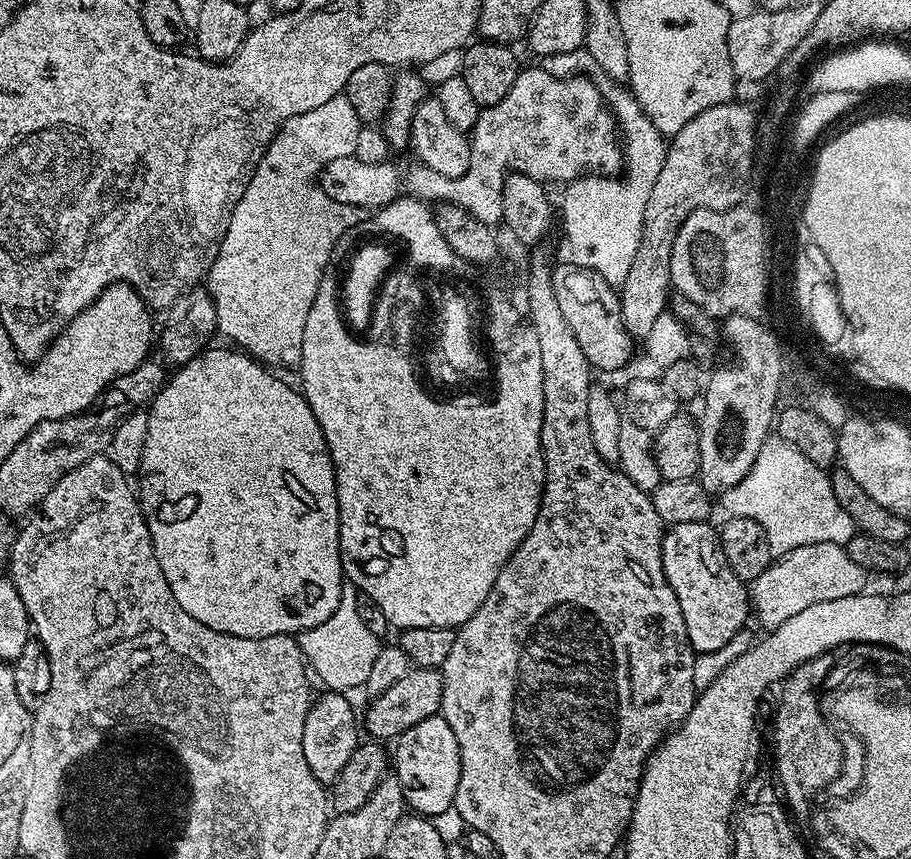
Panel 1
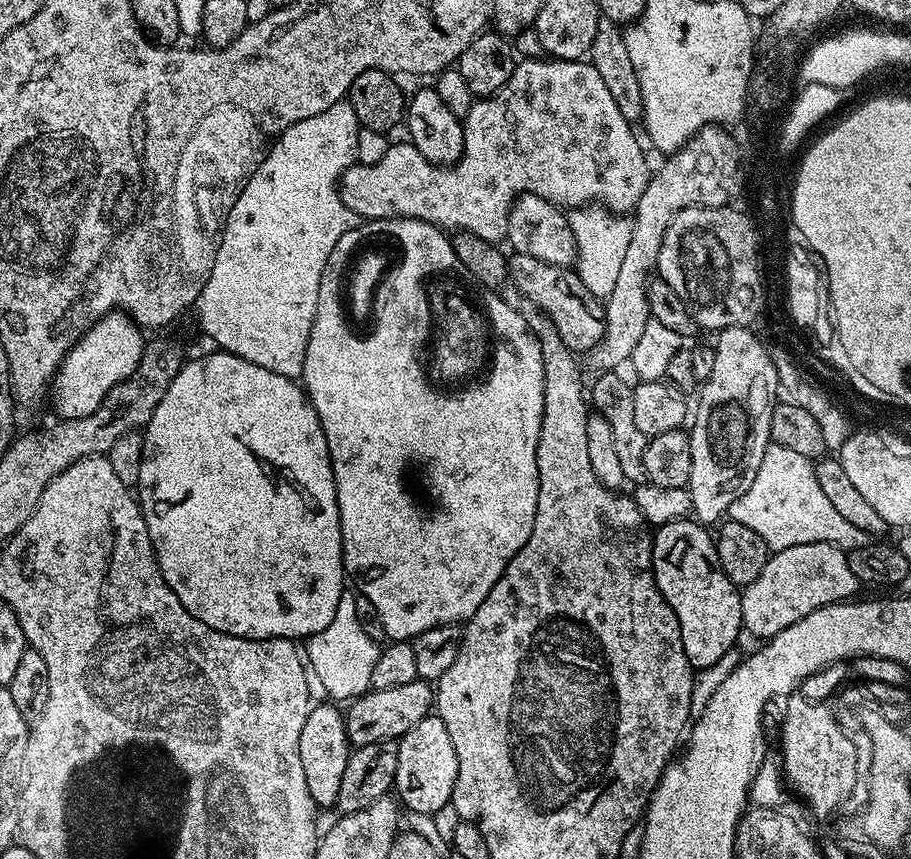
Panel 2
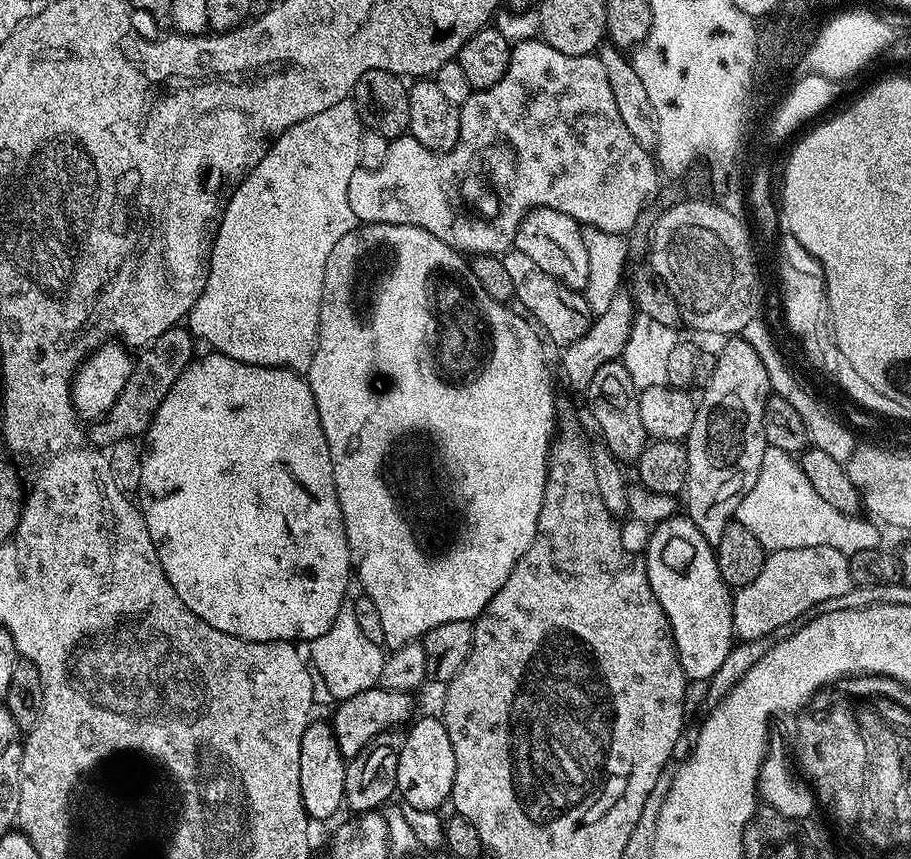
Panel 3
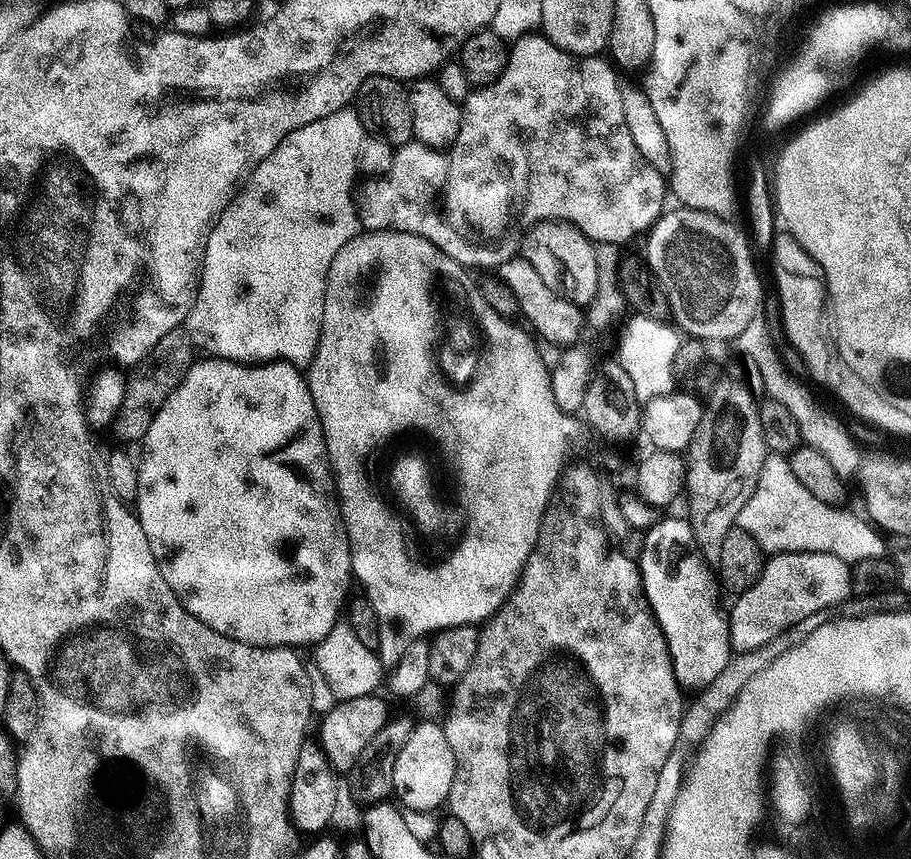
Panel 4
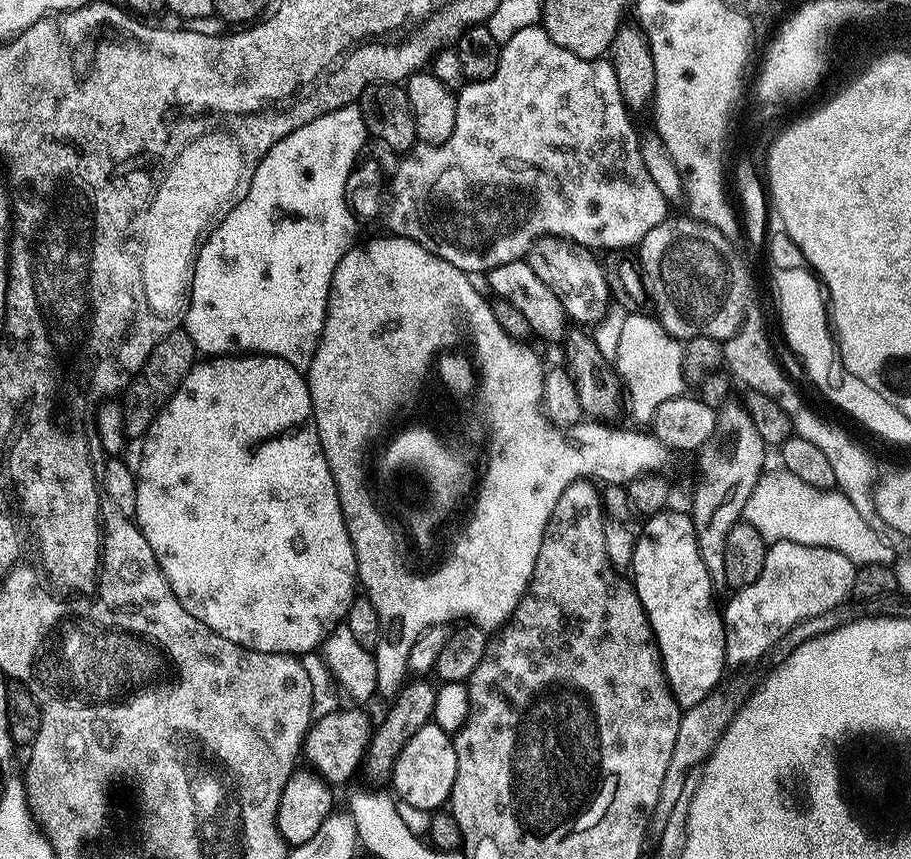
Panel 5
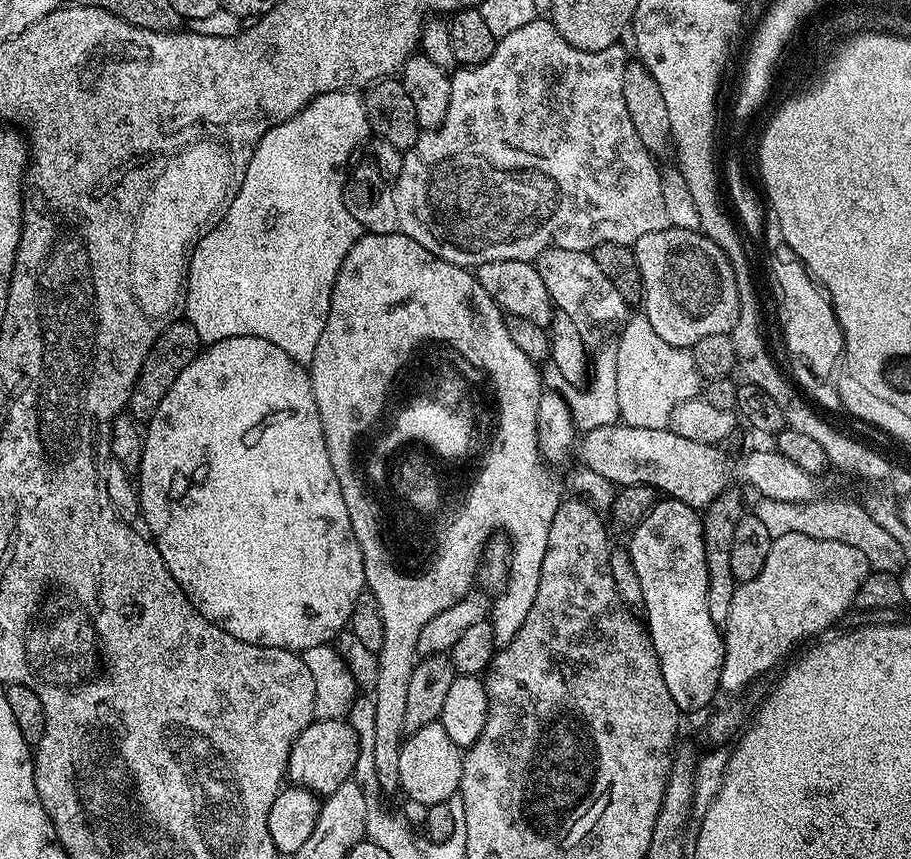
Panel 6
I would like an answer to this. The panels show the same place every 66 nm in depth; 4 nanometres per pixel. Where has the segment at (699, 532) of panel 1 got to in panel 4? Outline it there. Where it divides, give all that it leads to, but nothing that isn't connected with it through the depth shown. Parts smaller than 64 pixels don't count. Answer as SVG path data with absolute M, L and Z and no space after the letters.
M657 519L643 536L644 545L638 555L640 585L668 643L676 680L684 690L705 688L726 670L734 655L728 617L725 609L720 609L720 596L716 593L717 577L700 552L687 519Z

